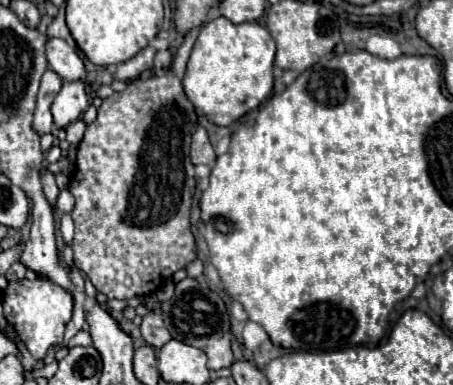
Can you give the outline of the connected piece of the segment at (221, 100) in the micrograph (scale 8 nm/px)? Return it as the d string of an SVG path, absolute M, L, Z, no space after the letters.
M224 16L206 22L200 28L182 80L188 100L202 110L212 124L230 126L272 94L274 54L274 38L258 22L232 24Z

